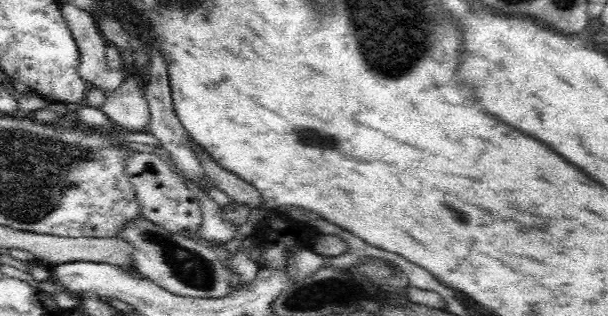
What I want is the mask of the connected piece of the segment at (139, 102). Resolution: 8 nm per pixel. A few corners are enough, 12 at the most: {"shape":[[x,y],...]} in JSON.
{"shape":[[133,76],[107,95],[100,109],[126,132],[150,121],[142,85]]}

